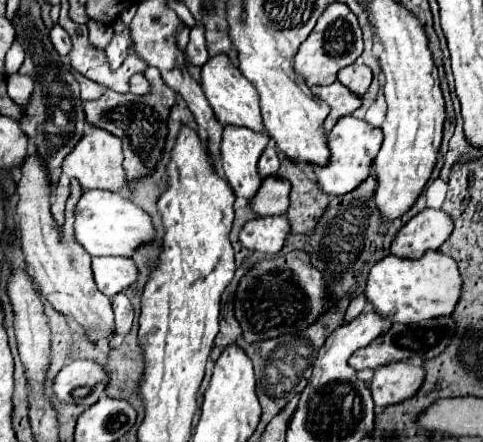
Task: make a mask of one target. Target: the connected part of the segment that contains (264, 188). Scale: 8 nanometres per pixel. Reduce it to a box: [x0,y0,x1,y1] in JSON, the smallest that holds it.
[249,177,291,215]

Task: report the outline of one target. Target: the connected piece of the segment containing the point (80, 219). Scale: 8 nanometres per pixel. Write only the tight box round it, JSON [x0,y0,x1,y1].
[75,191,155,257]

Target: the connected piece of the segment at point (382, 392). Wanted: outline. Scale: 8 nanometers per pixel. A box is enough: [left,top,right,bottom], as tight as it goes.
[369,363,425,407]

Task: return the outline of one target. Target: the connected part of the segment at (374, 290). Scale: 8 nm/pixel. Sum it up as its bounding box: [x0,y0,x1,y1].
[365,251,461,323]

